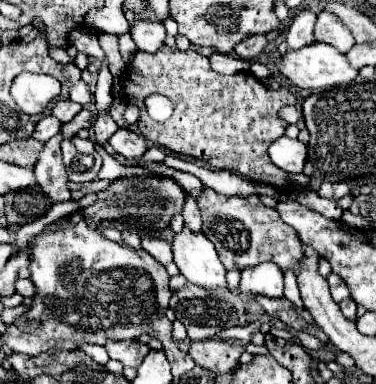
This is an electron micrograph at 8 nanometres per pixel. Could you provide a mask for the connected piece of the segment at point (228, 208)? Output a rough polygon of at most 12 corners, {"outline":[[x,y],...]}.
{"outline":[[258,196],[198,198],[226,270],[300,272],[302,242]]}

